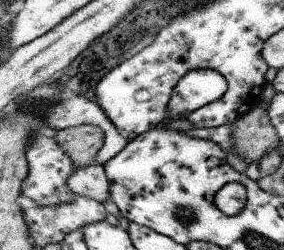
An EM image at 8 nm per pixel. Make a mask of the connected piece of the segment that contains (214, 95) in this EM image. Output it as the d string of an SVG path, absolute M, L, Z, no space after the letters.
M192 70L177 82L167 106L165 121L186 117L198 108L221 98L227 88L227 80L215 70Z

